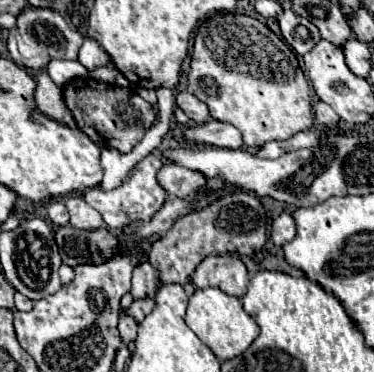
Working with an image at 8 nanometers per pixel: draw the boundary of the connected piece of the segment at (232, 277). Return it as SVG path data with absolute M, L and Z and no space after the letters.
M208 256L192 274L192 284L198 288L216 286L222 292L242 298L248 286L248 272L246 266L238 256Z

